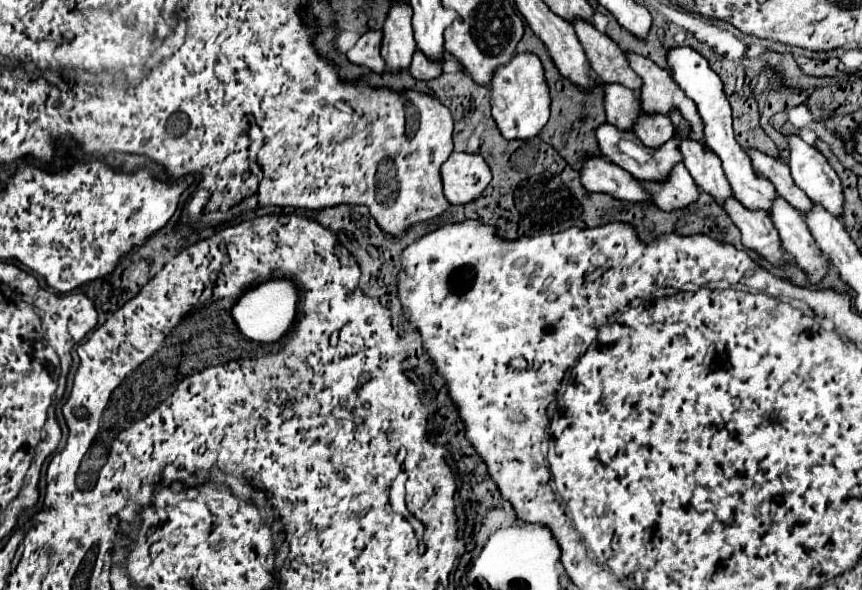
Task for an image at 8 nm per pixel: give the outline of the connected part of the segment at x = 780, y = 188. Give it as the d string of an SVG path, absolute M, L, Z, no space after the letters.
M746 148L748 158L752 160L754 172L758 172L758 176L764 176L766 180L770 180L776 186L776 192L794 208L798 208L800 212L806 212L806 208L810 208L810 198L794 184L792 176L790 176L790 168L788 164L780 162L778 158L772 158L760 150L754 148Z

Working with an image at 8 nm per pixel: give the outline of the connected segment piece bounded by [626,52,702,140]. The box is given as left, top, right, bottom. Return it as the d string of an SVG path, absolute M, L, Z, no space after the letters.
M626 52L626 58L632 66L632 70L642 78L640 88L640 100L650 108L650 112L670 112L670 108L682 110L682 116L686 116L686 122L690 124L690 132L694 130L694 140L702 140L702 120L698 120L698 112L694 112L694 104L690 104L690 98L674 84L670 72L660 68L658 64L652 64L650 58Z

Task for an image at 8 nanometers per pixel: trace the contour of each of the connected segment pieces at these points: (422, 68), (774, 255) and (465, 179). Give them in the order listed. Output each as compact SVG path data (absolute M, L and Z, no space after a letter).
M416 50L412 56L410 72L418 80L430 80L430 78L438 78L442 74L442 64L444 64L444 60L432 60L424 52Z
M734 196L726 198L722 208L732 218L732 222L740 228L742 244L746 248L756 250L760 256L764 256L772 264L782 264L786 260L782 246L780 246L778 232L772 224L770 216L766 214L766 210L744 208Z
M452 152L440 168L444 194L448 202L464 204L482 194L492 180L488 164L478 154Z

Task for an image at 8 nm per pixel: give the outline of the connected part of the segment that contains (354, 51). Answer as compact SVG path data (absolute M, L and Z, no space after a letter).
M370 30L360 36L360 40L346 52L346 56L354 64L362 64L374 72L382 72L386 62L380 54L380 46L382 46L382 32Z

